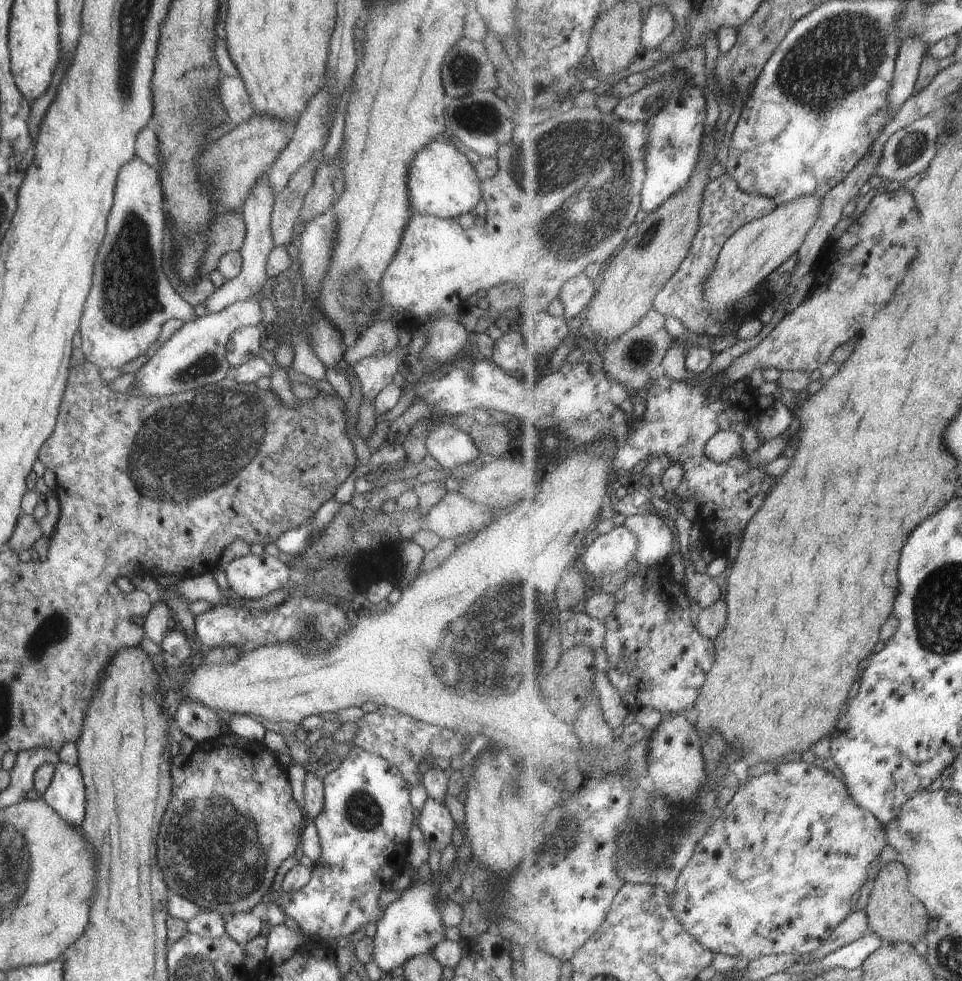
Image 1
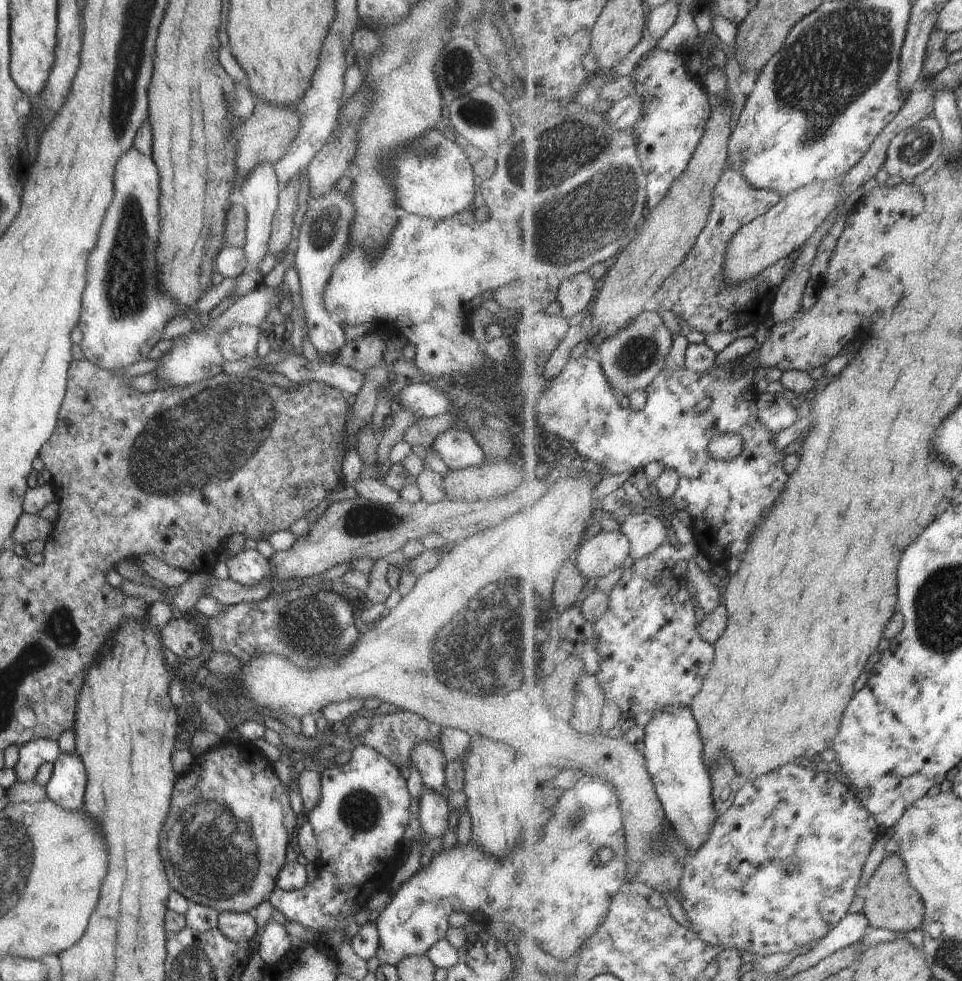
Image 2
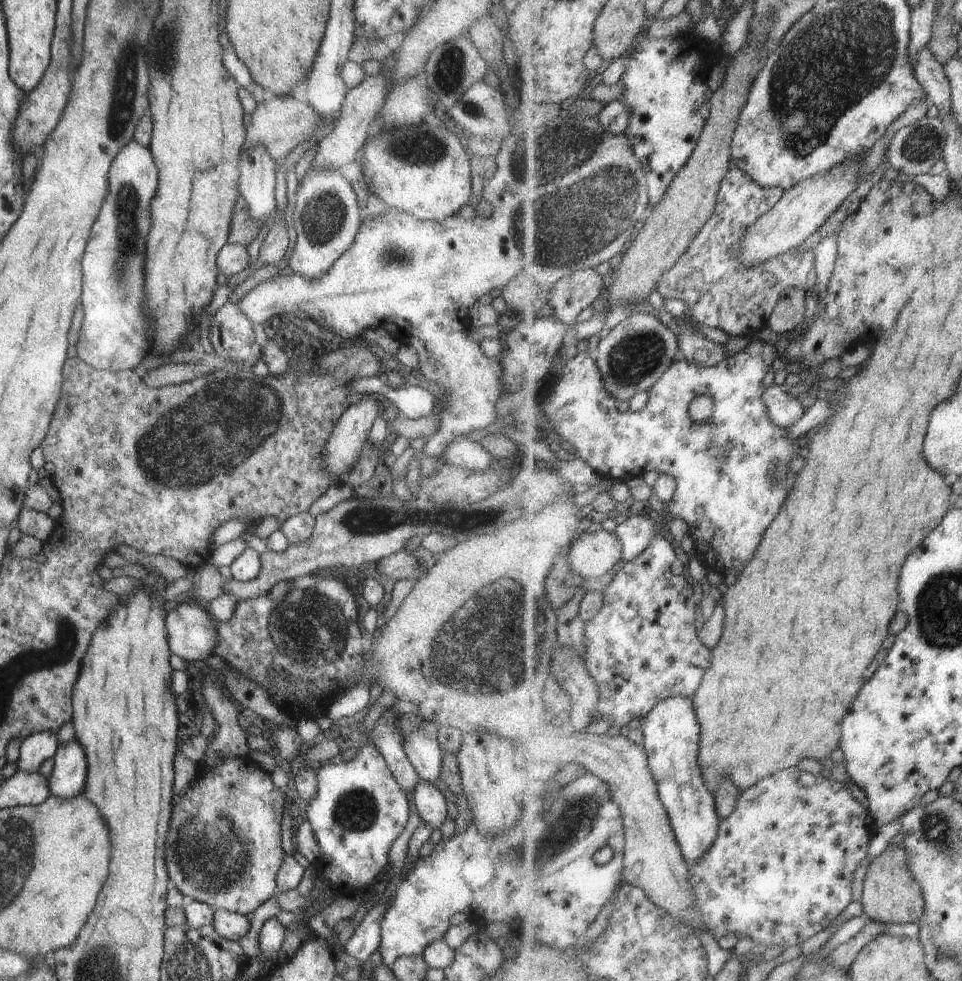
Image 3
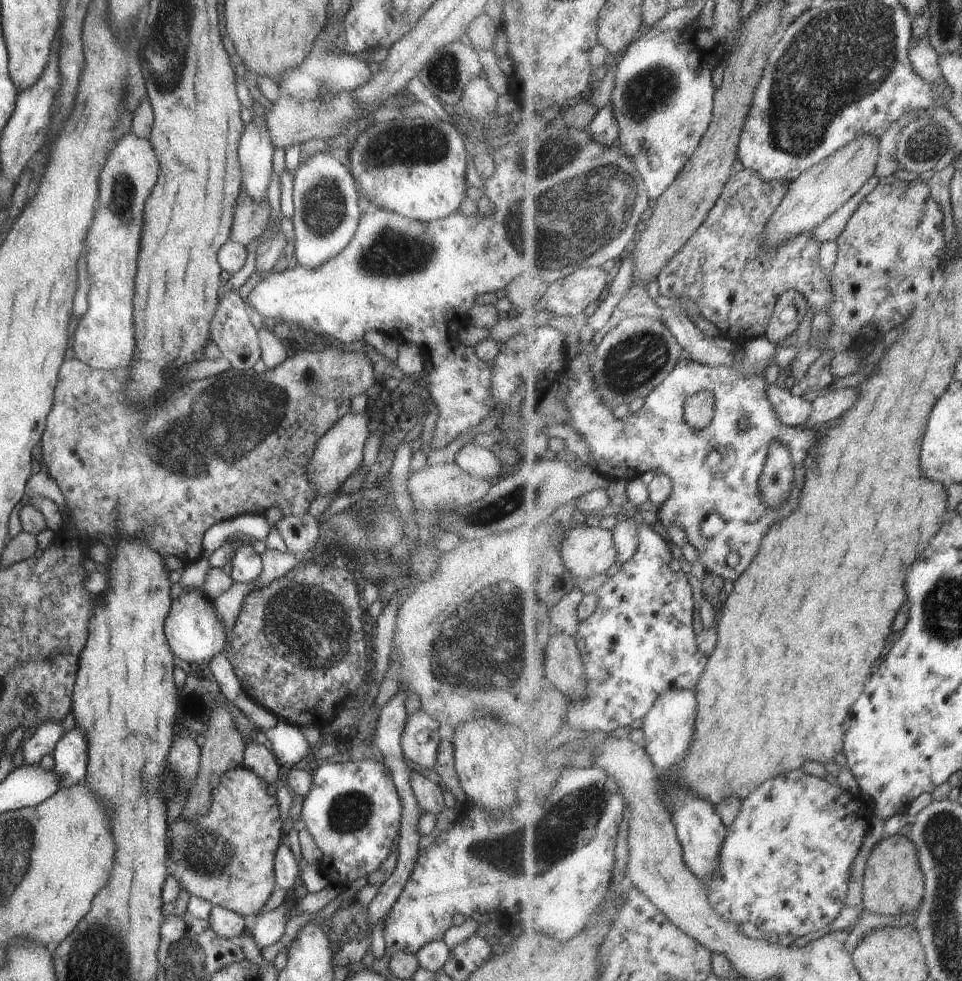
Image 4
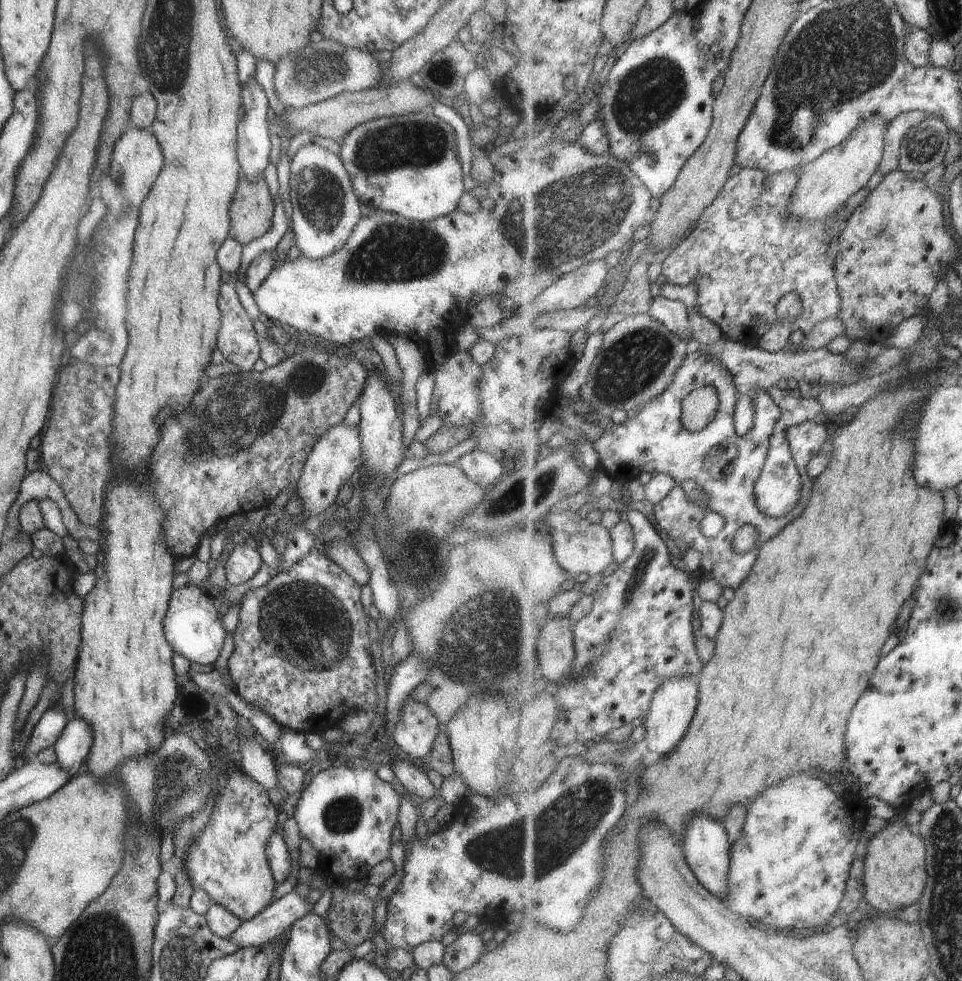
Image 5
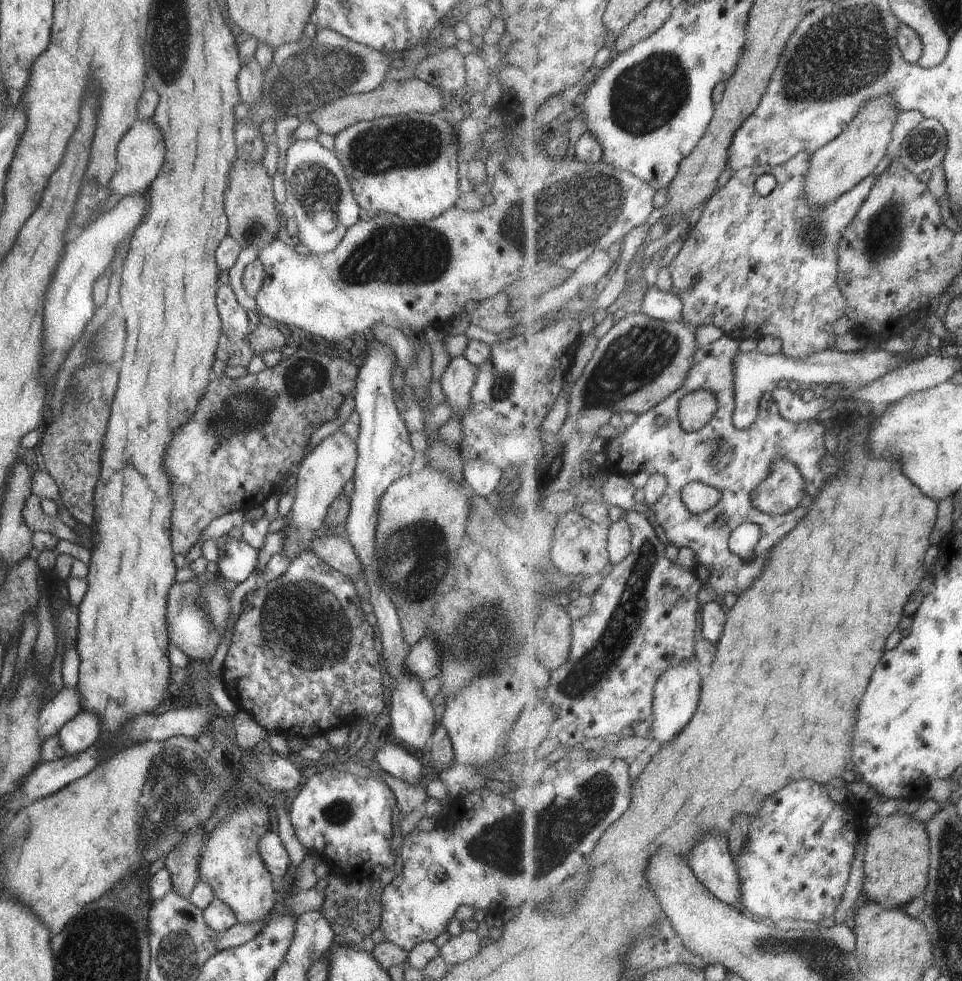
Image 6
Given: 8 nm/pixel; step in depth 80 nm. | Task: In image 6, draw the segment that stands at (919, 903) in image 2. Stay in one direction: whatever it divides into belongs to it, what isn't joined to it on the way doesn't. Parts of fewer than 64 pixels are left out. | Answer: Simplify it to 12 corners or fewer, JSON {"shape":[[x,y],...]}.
{"shape":[[903,813],[866,836],[868,898],[903,907],[926,894],[930,836]]}

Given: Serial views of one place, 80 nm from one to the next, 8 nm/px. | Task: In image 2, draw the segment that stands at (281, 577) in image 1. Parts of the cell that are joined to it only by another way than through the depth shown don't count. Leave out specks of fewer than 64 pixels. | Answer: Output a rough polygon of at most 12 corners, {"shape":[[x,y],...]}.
{"shape":[[257,549],[225,562],[229,579],[245,586],[273,578],[273,566]]}

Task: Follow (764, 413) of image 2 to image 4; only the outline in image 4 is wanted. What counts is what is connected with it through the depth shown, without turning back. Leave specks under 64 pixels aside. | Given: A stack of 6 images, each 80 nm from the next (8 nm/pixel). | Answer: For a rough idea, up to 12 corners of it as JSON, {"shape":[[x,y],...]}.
{"shape":[[768,385],[784,425],[795,428],[810,419],[813,402],[789,389]]}

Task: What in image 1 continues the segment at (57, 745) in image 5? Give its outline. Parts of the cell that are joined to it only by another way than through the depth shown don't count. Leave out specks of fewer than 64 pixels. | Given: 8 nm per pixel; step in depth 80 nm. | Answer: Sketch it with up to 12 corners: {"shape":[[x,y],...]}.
{"shape":[[58,761],[40,798],[69,826],[84,820],[78,766]]}

